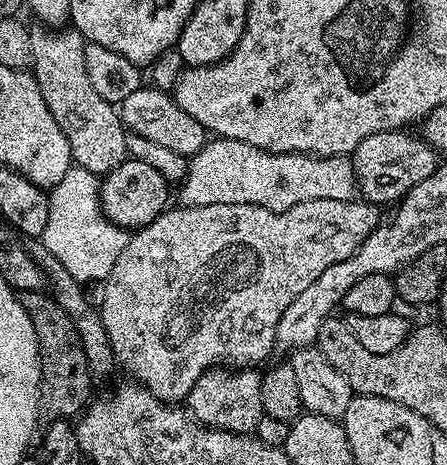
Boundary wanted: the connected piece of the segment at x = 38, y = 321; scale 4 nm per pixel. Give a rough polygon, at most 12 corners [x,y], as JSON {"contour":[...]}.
{"contour":[[46,292],[21,300],[47,401],[78,418],[93,376],[73,319]]}

